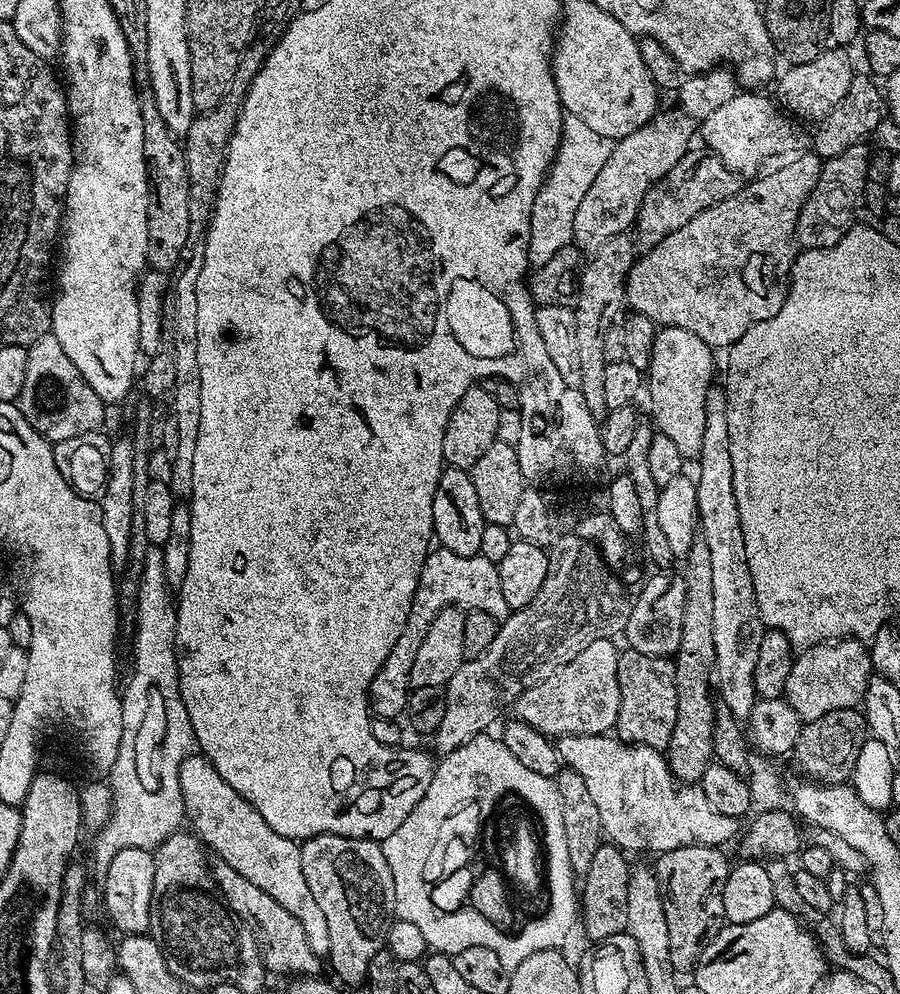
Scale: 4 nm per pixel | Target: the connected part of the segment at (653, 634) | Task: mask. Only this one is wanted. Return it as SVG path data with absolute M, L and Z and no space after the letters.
M656 570L653 576L639 585L636 599L632 601L630 622L626 622L622 633L627 647L638 650L638 654L675 657L682 642L682 618L686 614L686 582L683 575L672 570Z

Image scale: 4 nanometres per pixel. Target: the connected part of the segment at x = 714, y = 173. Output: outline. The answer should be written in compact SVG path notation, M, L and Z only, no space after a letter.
M689 150L678 162L678 166L670 169L654 187L648 189L634 225L634 236L639 247L644 250L652 248L662 242L666 234L674 234L674 230L686 226L690 218L702 214L702 210L738 194L740 187L742 180L732 174L715 153L709 150Z

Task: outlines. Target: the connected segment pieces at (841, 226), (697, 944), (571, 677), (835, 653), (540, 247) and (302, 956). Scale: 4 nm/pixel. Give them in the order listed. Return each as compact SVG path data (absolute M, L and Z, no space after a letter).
M867 143L855 144L837 156L829 156L823 161L820 170L820 181L806 198L798 214L796 242L801 249L829 248L851 230L856 216L856 204L861 203L866 182L866 170L870 163L870 151Z
M692 845L655 857L654 871L664 899L666 930L670 933L670 962L674 962L677 973L691 973L706 941L725 927L722 886L726 886L730 861L722 853L719 847Z
M615 639L590 642L578 658L566 662L566 666L550 674L550 678L530 686L530 690L516 699L515 719L534 726L534 730L549 738L611 733L620 709L618 658L621 649L616 648L616 643Z
M851 638L828 640L803 649L793 659L783 699L788 700L790 706L798 710L801 720L807 722L822 718L822 714L830 714L830 710L857 707L863 701L873 675L872 654L865 641Z
M565 115L564 125L560 131L560 145L552 158L552 167L544 178L544 184L534 198L534 206L530 214L530 242L528 243L528 263L539 266L550 262L558 250L569 247L573 243L574 214L586 190L594 178L598 178L598 170L602 170L606 158L610 158L613 141L586 126L582 118Z
M217 859L215 863L211 865L211 870L220 897L228 903L228 909L254 934L265 969L271 975L273 972L276 976L288 976L287 978L319 977L322 960L314 954L314 950L310 950L310 942L306 942L306 930L302 930L302 922L298 922L298 918L294 918L294 914L290 914L286 906L274 902L274 898L266 894L266 890L242 878L242 874L234 870L234 866L222 859Z

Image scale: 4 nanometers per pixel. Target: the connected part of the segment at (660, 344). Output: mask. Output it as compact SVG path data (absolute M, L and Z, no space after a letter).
M670 326L661 327L654 338L652 358L646 373L646 396L652 403L651 423L656 432L666 434L682 450L686 458L699 457L702 434L706 431L706 394L714 386L712 375L716 372L714 349L698 334Z

